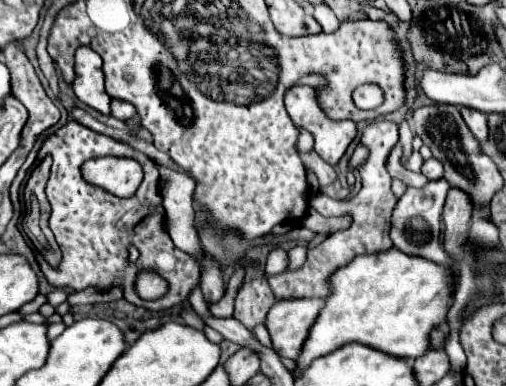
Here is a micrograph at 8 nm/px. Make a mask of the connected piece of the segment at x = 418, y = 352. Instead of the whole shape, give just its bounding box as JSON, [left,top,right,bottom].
[296,248,458,368]

